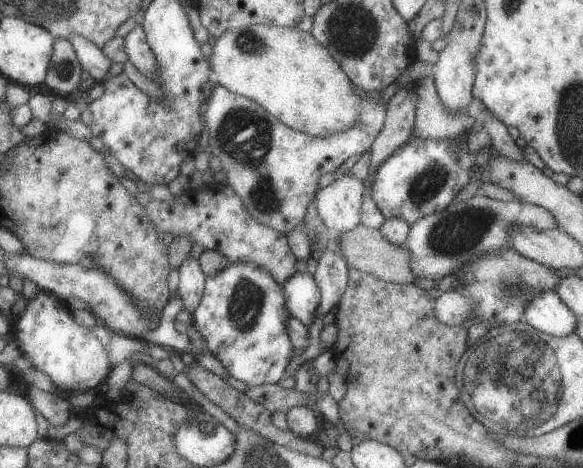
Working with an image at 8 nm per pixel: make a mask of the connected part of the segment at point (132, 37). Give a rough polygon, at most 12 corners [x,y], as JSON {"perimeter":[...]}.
{"perimeter":[[143,23],[126,37],[130,61],[157,80],[159,65]]}

